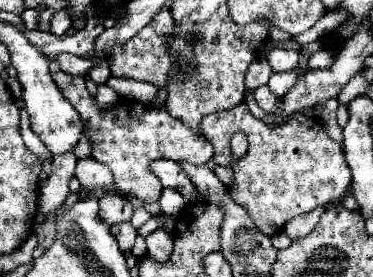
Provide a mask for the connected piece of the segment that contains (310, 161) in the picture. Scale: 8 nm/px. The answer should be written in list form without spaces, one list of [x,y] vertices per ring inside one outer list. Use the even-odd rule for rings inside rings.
[[[241,102],[235,108],[205,116],[203,136],[215,150],[215,162],[233,170],[233,184],[227,186],[229,198],[243,206],[255,226],[269,238],[281,232],[291,218],[337,200],[351,184],[351,172],[341,146],[327,136],[321,120],[307,118],[301,112],[279,124],[267,124],[255,118],[247,104]],[[235,132],[243,132],[249,142],[241,158],[231,154],[231,136]]]

